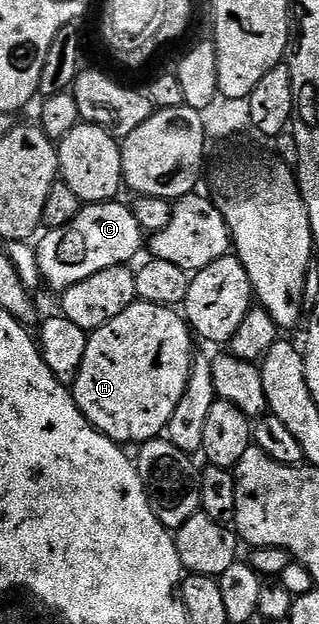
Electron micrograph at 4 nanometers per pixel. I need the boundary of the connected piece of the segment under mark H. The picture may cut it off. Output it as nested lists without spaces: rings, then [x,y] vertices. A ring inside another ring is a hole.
[[[135,301],[124,309],[124,313],[116,313],[112,321],[89,332],[89,336],[88,349],[84,349],[84,365],[80,365],[80,373],[72,384],[74,400],[86,420],[101,435],[107,435],[119,445],[141,445],[159,438],[165,432],[168,421],[172,421],[172,413],[176,413],[180,397],[184,397],[196,358],[195,340],[185,318],[175,308]]]

